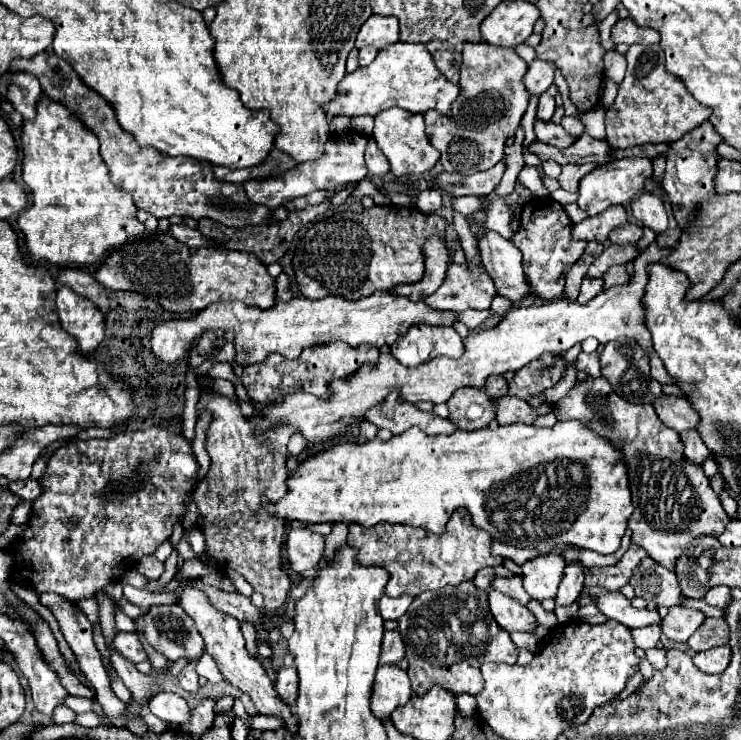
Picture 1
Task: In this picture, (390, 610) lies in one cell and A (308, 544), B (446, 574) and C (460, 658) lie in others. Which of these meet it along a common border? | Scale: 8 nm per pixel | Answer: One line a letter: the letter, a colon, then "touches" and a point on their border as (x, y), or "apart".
A: apart
B: touches (399, 596)
C: touches (405, 610)

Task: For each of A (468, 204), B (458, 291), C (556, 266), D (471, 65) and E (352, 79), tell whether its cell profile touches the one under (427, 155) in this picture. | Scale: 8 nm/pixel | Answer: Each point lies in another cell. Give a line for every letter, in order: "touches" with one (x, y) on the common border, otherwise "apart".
A: apart
B: apart
C: apart
D: touches (432, 146)
E: touches (400, 108)

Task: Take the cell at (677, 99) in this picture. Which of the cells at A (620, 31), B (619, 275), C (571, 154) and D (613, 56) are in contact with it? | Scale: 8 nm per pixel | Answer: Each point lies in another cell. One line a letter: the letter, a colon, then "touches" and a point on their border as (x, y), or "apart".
A: touches (644, 43)
B: apart
C: touches (608, 143)
D: touches (625, 70)

